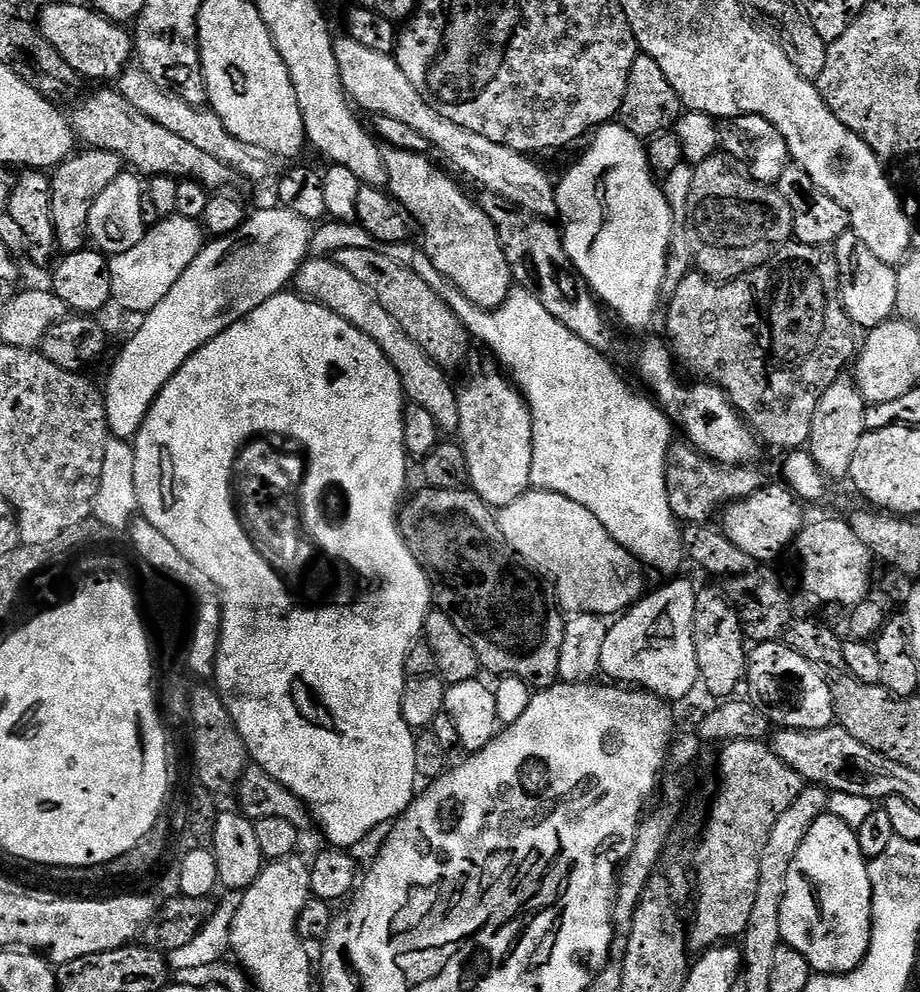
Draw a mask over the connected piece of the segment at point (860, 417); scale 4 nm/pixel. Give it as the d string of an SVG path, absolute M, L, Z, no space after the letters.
M841 374L832 385L818 398L818 406L814 410L814 422L810 430L810 438L806 450L814 458L814 462L823 470L829 481L845 479L850 466L854 462L854 453L858 451L858 442L862 442L866 426L866 410L869 403L856 387L853 377Z

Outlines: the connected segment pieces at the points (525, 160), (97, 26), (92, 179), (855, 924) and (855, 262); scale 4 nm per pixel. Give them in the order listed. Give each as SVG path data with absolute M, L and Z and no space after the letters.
M341 36L341 40L339 37L334 43L334 54L338 58L344 91L357 109L365 108L376 116L399 118L404 125L422 134L432 149L437 153L440 151L462 175L481 184L484 192L498 194L532 216L552 218L557 215L556 184L542 165L532 161L535 159L529 153L510 150L510 146L498 146L498 142L490 142L490 138L482 138L482 134L474 134L474 130L466 130L466 126L454 126L454 122L442 118L438 110L434 110L414 86L410 86L410 78L402 74L395 55L377 54L351 36Z
M48 4L38 19L40 32L74 66L81 78L112 82L129 67L134 56L134 40L127 27L112 23L91 7L80 4Z
M89 147L77 151L56 165L50 176L52 181L50 210L56 231L56 246L61 253L85 251L90 240L88 234L90 210L98 194L102 194L102 190L106 190L106 186L110 186L110 182L114 182L114 178L118 178L125 168L126 163L118 154L111 153L110 150Z
M831 814L819 816L814 822L814 826L810 826L802 846L798 846L798 854L794 858L794 862L790 866L790 874L786 878L786 894L782 898L782 941L787 947L798 950L806 958L813 973L843 976L845 972L853 972L866 958L868 947L872 944L872 883L870 882L868 866L869 861L862 854L855 831L849 824Z
M851 230L836 240L834 251L838 262L840 301L844 304L846 314L852 319L857 329L868 330L893 319L896 316L898 302L896 268L882 262L882 258L876 257L867 248L866 242L862 242L862 238L858 238Z

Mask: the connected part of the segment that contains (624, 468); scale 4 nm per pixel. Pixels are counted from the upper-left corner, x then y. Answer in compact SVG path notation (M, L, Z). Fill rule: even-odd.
M416 250L410 259L410 267L414 274L418 274L418 278L422 278L422 282L427 282L430 288L436 294L441 296L443 300L454 310L454 314L458 314L458 318L464 323L465 328L471 337L481 340L494 355L500 359L499 367L510 377L513 384L519 388L524 400L528 404L528 409L532 415L532 465L530 466L530 478L532 479L531 487L542 492L553 492L554 494L562 494L566 498L570 498L572 502L578 502L578 506L586 506L586 510L590 510L590 514L594 514L594 518L598 518L598 522L602 522L602 526L606 526L606 530L627 550L631 556L636 557L645 569L661 572L664 578L672 578L677 575L676 572L683 566L684 560L686 564L686 545L682 535L681 525L678 523L676 515L670 510L670 498L666 490L666 470L668 469L668 451L672 449L674 443L674 425L669 420L668 415L664 413L663 408L656 403L655 399L639 396L626 381L620 377L620 372L614 365L608 361L609 357L605 353L598 351L594 346L590 346L586 342L582 342L582 338L578 338L578 334L574 334L570 330L566 330L566 326L562 326L562 322L558 322L558 318L554 318L554 314L550 314L550 310L546 310L546 306L542 306L542 302L538 302L538 298L529 289L519 286L513 287L511 294L506 298L506 302L497 308L479 308L474 306L474 302L470 302L470 298L466 298L466 294L462 294L445 276L435 268L434 262L430 262L430 258L423 250Z

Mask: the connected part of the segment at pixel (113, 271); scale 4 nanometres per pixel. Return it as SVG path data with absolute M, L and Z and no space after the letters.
M179 215L162 218L156 225L145 231L142 242L138 242L138 246L130 246L130 250L117 252L109 259L108 269L110 270L113 301L117 305L120 303L128 312L146 314L150 310L154 310L154 306L158 306L158 302L162 302L162 298L166 298L166 294L170 294L170 286L174 286L174 282L178 282L178 278L182 278L182 274L190 266L190 262L194 262L194 258L198 258L205 243L206 233L200 220L191 220Z

